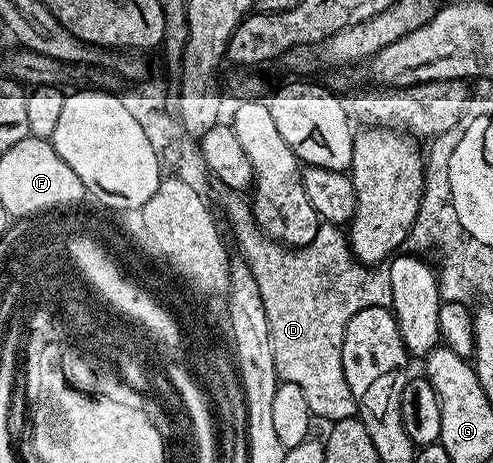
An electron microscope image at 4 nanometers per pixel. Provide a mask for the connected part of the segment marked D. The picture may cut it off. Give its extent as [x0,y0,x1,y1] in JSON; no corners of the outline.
[229,201,391,424]

